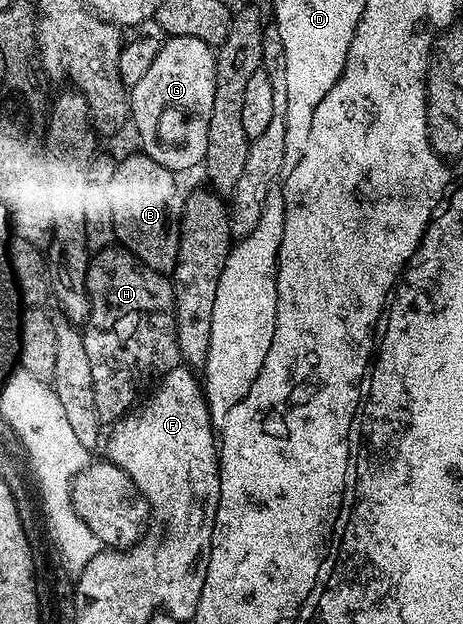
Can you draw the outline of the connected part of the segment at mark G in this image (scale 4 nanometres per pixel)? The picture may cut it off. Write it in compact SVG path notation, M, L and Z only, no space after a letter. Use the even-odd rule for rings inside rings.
M169 36L165 45L155 54L155 62L137 84L132 85L129 94L131 124L137 127L144 155L155 158L159 166L170 168L181 174L184 168L193 168L202 163L207 150L207 128L211 126L211 106L215 106L215 74L217 58L214 49L207 42L190 36Z

